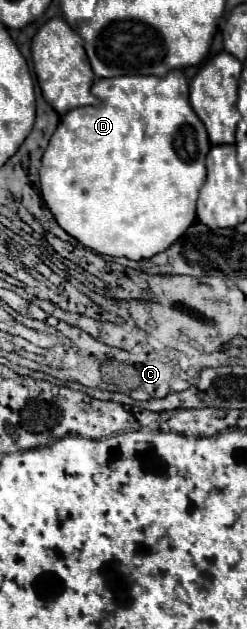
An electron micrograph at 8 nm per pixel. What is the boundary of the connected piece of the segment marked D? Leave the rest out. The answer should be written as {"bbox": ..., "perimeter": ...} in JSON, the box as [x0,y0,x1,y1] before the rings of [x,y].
{"bbox":[40,69,210,259],"perimeter":[[[178,69],[166,77],[124,75],[96,79],[92,95],[100,99],[100,105],[72,109],[50,137],[40,167],[42,199],[58,225],[88,249],[110,257],[150,259],[166,251],[196,219],[198,189],[206,179],[204,161],[210,151],[206,127],[188,103],[188,81]]]}

